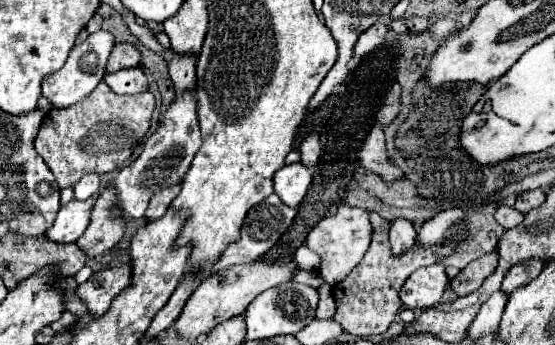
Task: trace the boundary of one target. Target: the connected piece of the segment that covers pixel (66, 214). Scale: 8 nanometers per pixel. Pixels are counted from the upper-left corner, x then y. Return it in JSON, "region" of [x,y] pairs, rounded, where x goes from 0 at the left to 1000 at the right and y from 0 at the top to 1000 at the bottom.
{"region":[[[177,562],[159,580],[130,580],[108,603],[90,672],[83,684],[97,701],[137,701],[162,649],[162,620],[173,591]]]}

